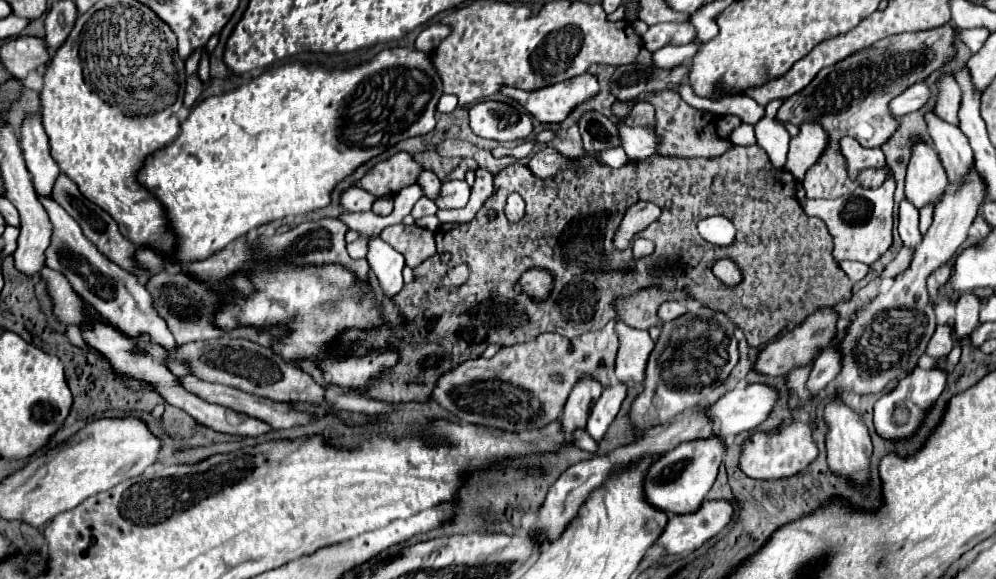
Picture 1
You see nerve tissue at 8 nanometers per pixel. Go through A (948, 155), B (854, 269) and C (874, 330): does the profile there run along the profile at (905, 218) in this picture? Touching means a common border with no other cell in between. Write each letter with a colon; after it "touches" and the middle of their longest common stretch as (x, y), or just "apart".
A: apart
B: apart
C: touches (919, 244)

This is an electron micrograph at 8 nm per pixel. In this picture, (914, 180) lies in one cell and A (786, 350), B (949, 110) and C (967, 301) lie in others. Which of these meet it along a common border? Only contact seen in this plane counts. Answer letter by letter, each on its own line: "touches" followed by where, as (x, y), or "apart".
A: apart
B: apart
C: apart

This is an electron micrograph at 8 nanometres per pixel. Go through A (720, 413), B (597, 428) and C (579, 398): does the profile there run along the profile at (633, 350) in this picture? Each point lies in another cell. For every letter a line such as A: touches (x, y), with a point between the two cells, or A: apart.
A: apart
B: touches (620, 381)
C: apart

